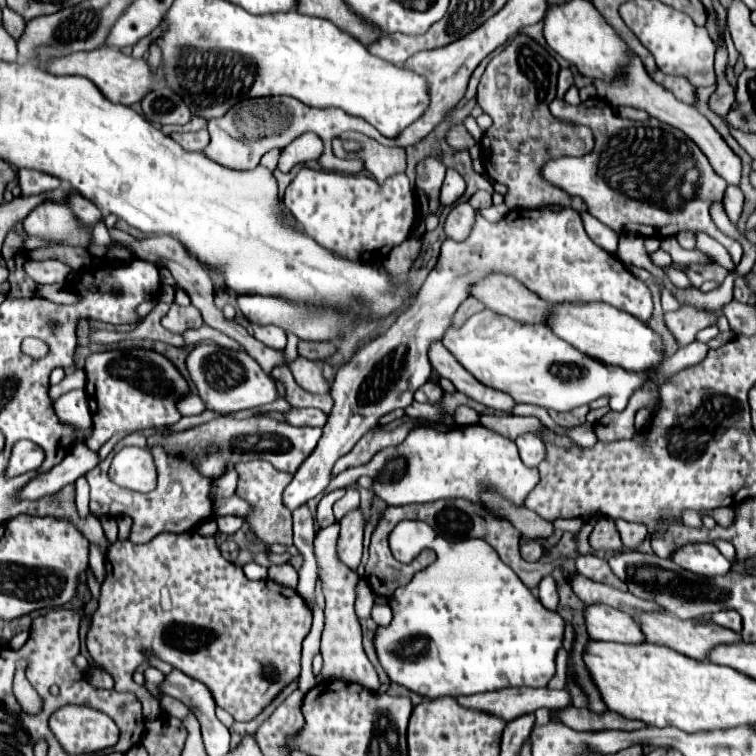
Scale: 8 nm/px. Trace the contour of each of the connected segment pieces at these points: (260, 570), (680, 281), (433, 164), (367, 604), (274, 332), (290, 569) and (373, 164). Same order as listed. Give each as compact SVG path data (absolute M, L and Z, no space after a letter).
M247 563L243 567L243 571L249 579L267 579L267 567L261 567L257 563Z
M667 265L667 267L663 267L663 271L665 271L665 275L677 285L677 287L689 287L691 283L689 283L689 279L685 277L685 273L683 271L679 271L679 269L673 269L673 265Z
M425 157L421 163L417 163L417 189L427 191L429 195L429 211L435 213L439 207L439 189L443 185L445 177L445 165L437 157Z
M362 579L358 585L356 588L355 612L359 619L368 619L371 617L375 594L365 579Z
M255 325L253 331L255 331L255 339L259 339L261 343L265 343L267 347L285 349L285 345L287 345L287 335L279 327L273 327L273 325L265 325L265 327Z
M291 563L285 565L271 565L269 567L269 579L285 585L285 587L297 587L297 569Z
M349 131L343 135L345 139L357 139L363 143L363 151L353 153L351 159L361 159L365 169L377 179L377 181L385 181L387 177L391 177L393 173L403 173L405 171L405 149L397 149L397 147L385 147L381 143L377 143L371 137L365 137L363 133L357 131Z

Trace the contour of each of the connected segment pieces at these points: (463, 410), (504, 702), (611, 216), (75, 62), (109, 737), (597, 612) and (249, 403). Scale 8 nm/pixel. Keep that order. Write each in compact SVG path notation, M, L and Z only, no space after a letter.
M461 405L455 409L455 421L457 421L457 425L471 425L471 423L479 421L479 413L473 411L471 407Z
M511 687L491 693L477 693L477 695L459 695L455 697L467 709L477 709L485 713L493 713L503 721L513 721L521 715L533 713L539 707L547 709L561 709L567 707L571 697L567 691L549 691L545 687L531 689L531 687Z
M591 97L579 105L553 99L549 109L563 121L591 127L595 133L595 147L583 157L547 161L545 169L541 169L545 181L565 189L569 195L579 195L587 203L589 213L617 233L643 231L643 235L649 237L669 237L679 231L705 231L729 251L735 263L741 261L743 251L739 241L721 233L709 217L711 203L723 199L727 183L713 171L707 157L685 133L655 117L649 121L621 119L601 97Z
M99 47L93 51L81 51L81 53L71 53L69 57L59 57L57 61L49 61L49 65L45 65L45 71L51 75L87 77L99 87L99 91L111 103L121 103L121 105L133 105L135 101L143 99L145 93L149 93L151 87L155 85L155 79L151 79L147 61L127 57L119 49L111 49L111 47Z
M61 707L53 713L49 725L61 747L71 755L107 749L119 739L117 725L105 713L91 707Z
M587 605L585 625L587 625L589 637L595 641L617 641L617 643L645 641L643 631L633 621L633 617L609 605Z
M199 343L187 355L185 365L191 381L197 387L201 401L205 403L205 409L209 411L227 415L227 413L237 413L243 409L253 409L273 403L279 397L273 379L263 373L259 363L253 357L249 357L245 349L233 351L233 349L219 347L215 343Z

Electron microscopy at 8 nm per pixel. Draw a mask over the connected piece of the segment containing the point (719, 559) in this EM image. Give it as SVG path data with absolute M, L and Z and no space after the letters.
M687 543L673 551L671 561L701 577L725 575L731 569L731 563L711 543Z

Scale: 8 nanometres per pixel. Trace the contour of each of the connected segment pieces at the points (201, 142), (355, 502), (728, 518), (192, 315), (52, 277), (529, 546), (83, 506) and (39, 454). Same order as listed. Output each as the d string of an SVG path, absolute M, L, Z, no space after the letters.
M201 129L201 131L195 131L195 133L175 133L173 139L185 149L185 151L203 151L207 145L209 145L209 133L207 129Z
M347 489L345 497L339 499L335 505L333 505L333 511L335 511L335 521L339 523L341 517L345 517L345 513L351 513L353 509L359 507L359 493L357 489Z
M719 507L719 509L711 509L711 511L705 509L705 511L701 511L701 515L713 517L723 527L729 527L733 523L733 509L731 507Z
M171 305L171 311L161 319L161 325L171 329L173 333L183 333L185 327L189 327L193 323L195 329L199 329L203 325L201 313L191 305L191 307L179 307L179 305Z
M43 259L43 261L27 261L25 271L41 285L45 283L67 283L71 275L71 267L55 261L55 259Z
M525 541L521 545L521 557L525 561L533 561L535 563L535 561L541 559L541 555L543 555L543 547L537 541Z
M79 477L75 487L77 487L77 509L81 515L87 515L89 513L89 485L85 477Z
M19 441L13 447L11 461L9 461L9 467L7 467L7 475L21 475L25 471L37 469L37 467L41 467L44 458L44 451L40 447L37 447L35 443L31 443L31 441Z

